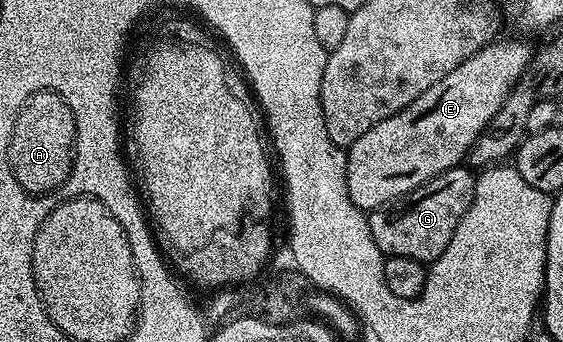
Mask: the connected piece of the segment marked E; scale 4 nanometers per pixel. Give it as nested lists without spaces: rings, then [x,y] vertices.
[[[494,40],[484,45],[478,53],[471,55],[451,75],[443,75],[435,87],[427,87],[419,99],[412,101],[403,111],[383,119],[383,123],[375,123],[367,135],[359,135],[355,143],[347,149],[347,191],[351,195],[351,203],[355,207],[372,211],[382,208],[399,197],[405,196],[413,189],[418,189],[443,171],[456,169],[468,158],[475,139],[495,119],[495,111],[503,107],[507,95],[515,87],[517,80],[525,74],[531,60],[531,49],[521,41]]]

